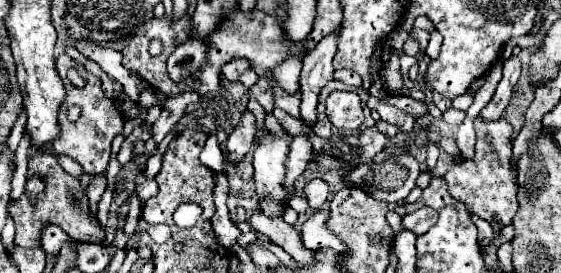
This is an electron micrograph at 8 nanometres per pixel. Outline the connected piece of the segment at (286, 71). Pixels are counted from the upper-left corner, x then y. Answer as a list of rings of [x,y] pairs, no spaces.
[[[289,55],[283,63],[271,69],[271,77],[289,95],[295,95],[299,91],[299,73],[301,73],[301,57],[297,55]]]

